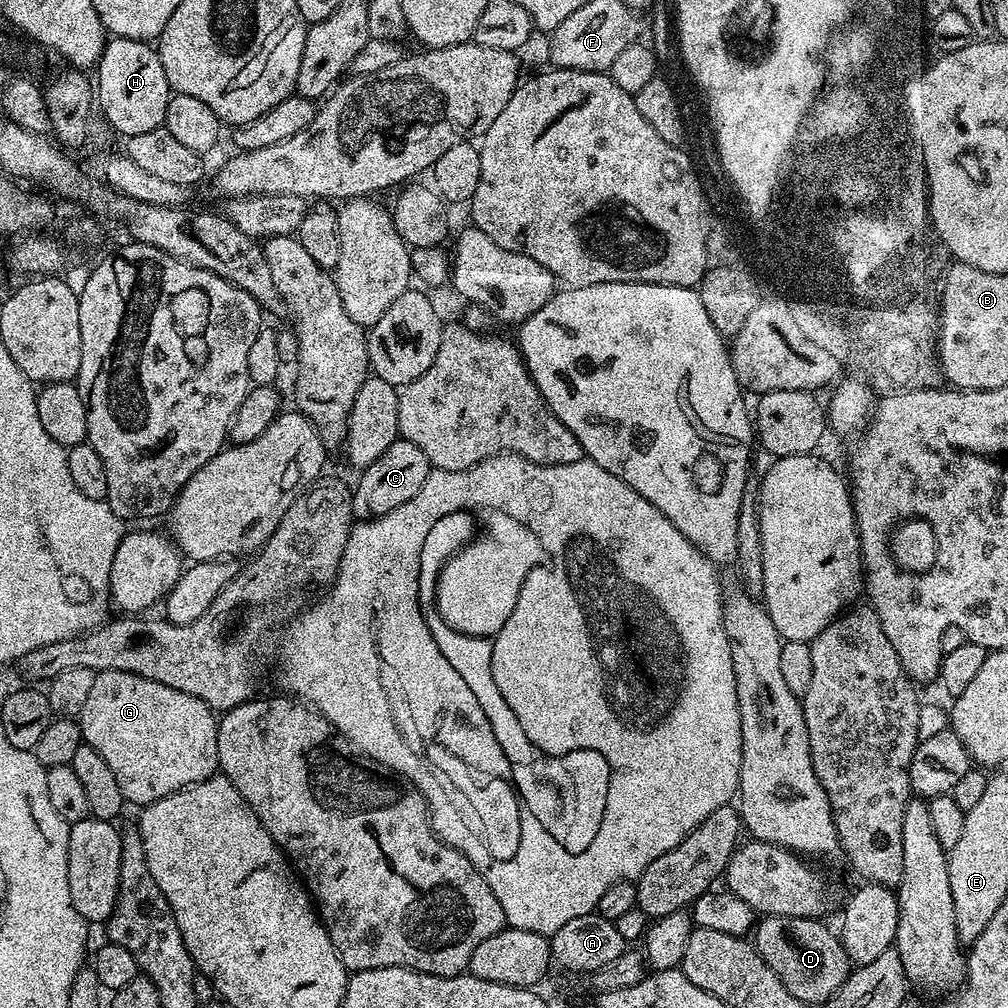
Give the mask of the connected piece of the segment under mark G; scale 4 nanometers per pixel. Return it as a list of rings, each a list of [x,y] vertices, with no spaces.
[[[122,670],[97,672],[94,686],[90,686],[90,695],[82,705],[78,723],[83,743],[102,754],[106,766],[110,766],[110,771],[114,773],[118,790],[122,790],[129,805],[158,802],[158,798],[166,798],[217,775],[220,767],[216,741],[217,713],[208,708],[206,702],[190,694],[182,694],[182,690],[174,690],[174,686],[162,686],[162,682],[154,682],[138,674]]]

